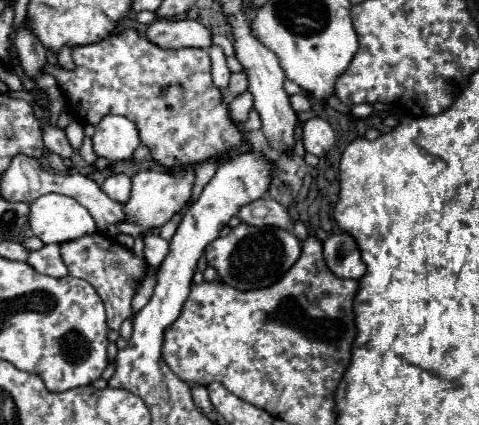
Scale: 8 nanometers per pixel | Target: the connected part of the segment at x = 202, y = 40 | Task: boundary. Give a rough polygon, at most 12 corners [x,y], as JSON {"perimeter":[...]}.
{"perimeter":[[156,19],[146,37],[164,49],[210,47],[212,31],[190,19]]}

